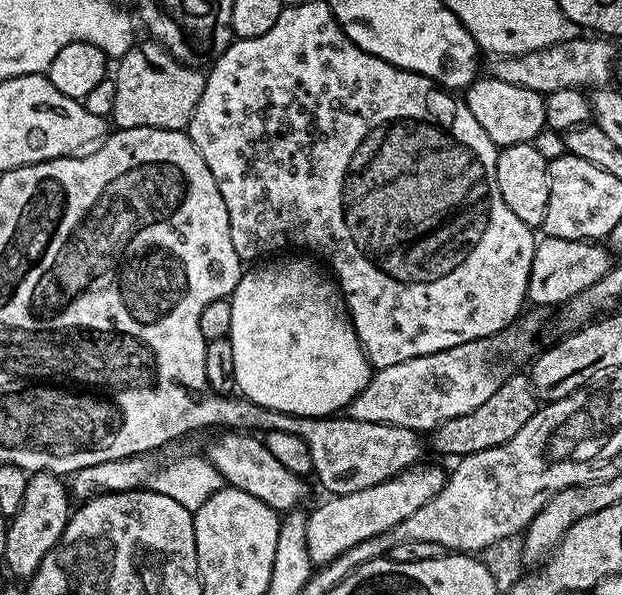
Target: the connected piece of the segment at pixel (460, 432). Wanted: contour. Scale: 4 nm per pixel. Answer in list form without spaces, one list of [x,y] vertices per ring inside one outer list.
[[[528,373],[512,374],[506,377],[501,386],[493,393],[491,400],[479,404],[475,412],[467,412],[465,416],[455,416],[451,420],[442,422],[436,430],[432,431],[433,446],[441,454],[457,454],[464,456],[483,452],[487,448],[495,448],[507,444],[527,420],[539,409],[539,399],[533,391],[533,380]]]

